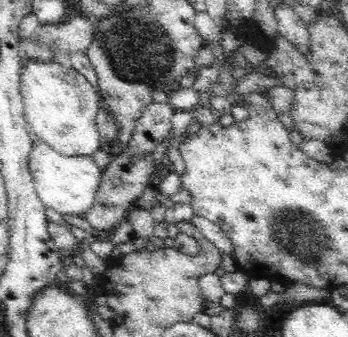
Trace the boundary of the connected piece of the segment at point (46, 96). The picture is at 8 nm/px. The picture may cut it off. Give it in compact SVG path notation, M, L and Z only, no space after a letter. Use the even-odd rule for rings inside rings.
M28 62L23 68L20 90L29 130L34 130L40 136L40 140L64 157L91 157L96 150L107 147L107 142L102 137L96 123L97 112L103 107L101 95L94 91L84 75L72 67L43 66L34 62L32 64Z

